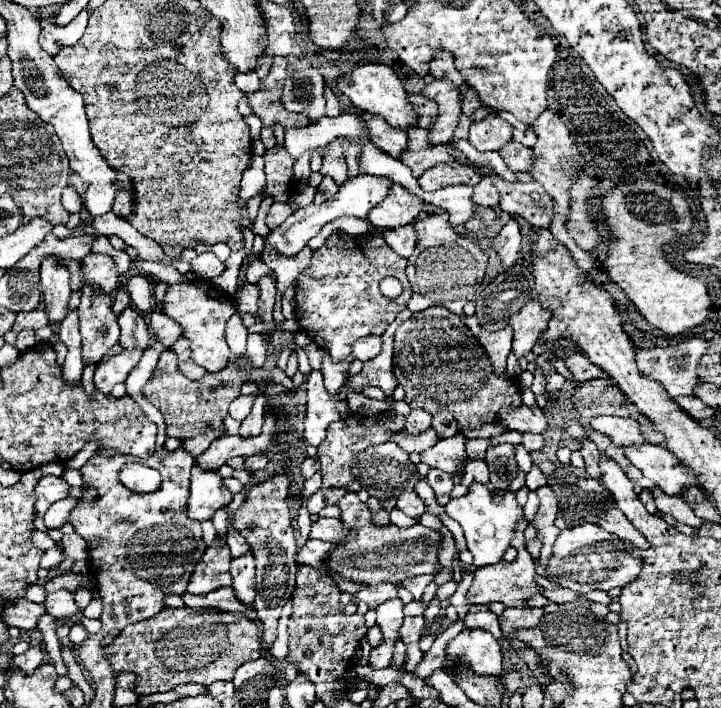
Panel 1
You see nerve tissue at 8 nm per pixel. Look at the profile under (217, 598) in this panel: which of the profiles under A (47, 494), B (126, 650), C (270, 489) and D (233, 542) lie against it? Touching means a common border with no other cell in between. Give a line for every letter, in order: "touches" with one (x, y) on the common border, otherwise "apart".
A: apart
B: touches (234, 614)
C: touches (255, 612)
D: apart

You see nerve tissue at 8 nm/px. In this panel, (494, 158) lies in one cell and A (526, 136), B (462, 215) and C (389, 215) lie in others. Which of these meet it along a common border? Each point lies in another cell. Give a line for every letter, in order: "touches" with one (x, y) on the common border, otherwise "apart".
A: apart
B: apart
C: apart

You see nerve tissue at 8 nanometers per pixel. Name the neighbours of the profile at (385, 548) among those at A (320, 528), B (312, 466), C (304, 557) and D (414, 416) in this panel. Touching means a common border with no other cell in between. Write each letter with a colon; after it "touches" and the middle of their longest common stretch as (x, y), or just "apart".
A: touches (341, 533)
B: apart
C: touches (325, 556)
D: apart

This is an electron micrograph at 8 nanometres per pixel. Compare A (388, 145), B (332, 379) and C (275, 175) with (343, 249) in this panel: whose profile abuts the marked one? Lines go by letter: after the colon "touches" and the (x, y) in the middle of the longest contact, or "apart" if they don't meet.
A: apart
B: touches (333, 359)
C: apart

